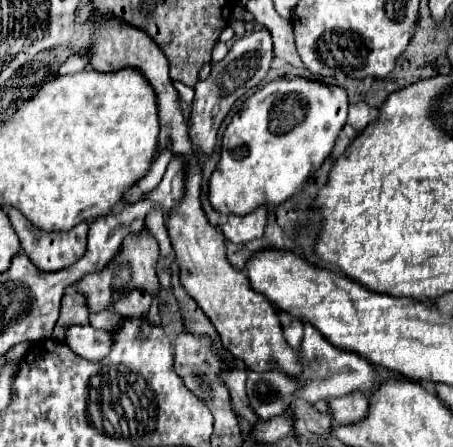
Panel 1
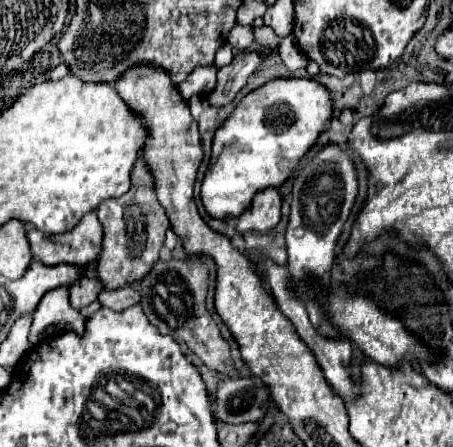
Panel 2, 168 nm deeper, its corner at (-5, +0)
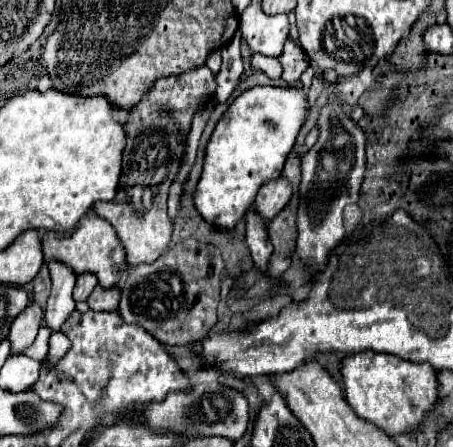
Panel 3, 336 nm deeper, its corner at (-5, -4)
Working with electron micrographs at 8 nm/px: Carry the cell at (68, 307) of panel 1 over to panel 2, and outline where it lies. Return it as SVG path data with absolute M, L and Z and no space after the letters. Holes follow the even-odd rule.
M88 274L82 280L78 280L76 284L72 284L72 288L70 288L70 304L76 310L82 310L90 302L94 302L100 292L102 292L102 282L96 276Z

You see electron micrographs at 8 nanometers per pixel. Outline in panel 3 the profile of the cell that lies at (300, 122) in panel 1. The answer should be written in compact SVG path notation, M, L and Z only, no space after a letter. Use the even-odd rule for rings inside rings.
M254 86L228 106L206 146L204 168L194 192L194 206L208 224L232 230L254 204L260 186L282 176L284 160L306 120L306 106L302 90L278 86Z

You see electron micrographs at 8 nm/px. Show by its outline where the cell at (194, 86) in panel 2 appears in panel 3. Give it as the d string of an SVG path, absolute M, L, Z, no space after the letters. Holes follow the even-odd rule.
M198 66L180 76L158 78L138 106L132 108L124 124L126 146L122 154L122 174L118 192L110 202L96 202L92 208L108 220L126 248L130 266L154 262L170 244L174 224L168 216L168 188L180 170L178 158L184 154L184 142L190 132L190 122L200 102L216 90L214 74L208 66Z

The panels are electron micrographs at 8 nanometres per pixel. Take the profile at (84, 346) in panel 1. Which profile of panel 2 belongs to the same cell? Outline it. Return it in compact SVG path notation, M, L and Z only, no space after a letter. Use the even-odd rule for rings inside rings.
M54 288L52 292L46 292L46 296L40 300L34 312L28 342L36 344L40 330L50 324L58 324L62 330L74 330L78 332L78 336L82 336L82 332L86 330L86 318L68 302L68 288Z

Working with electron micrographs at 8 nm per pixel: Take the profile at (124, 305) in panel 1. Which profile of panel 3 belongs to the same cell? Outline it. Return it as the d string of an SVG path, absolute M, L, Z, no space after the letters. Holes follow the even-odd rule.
M100 284L94 288L94 292L90 294L88 306L90 310L118 310L118 298L120 298L120 290L118 288L102 288Z

